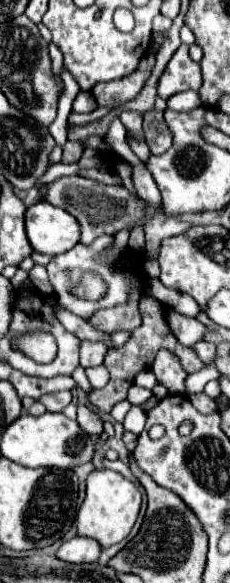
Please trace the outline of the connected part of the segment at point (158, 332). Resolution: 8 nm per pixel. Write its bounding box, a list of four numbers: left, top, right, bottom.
[87,294,203,414]

